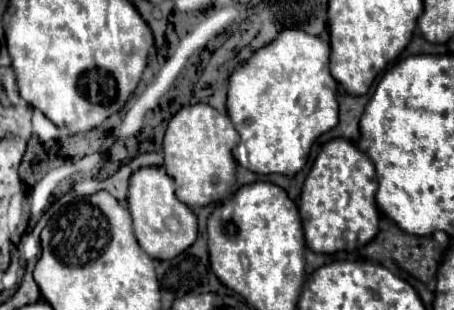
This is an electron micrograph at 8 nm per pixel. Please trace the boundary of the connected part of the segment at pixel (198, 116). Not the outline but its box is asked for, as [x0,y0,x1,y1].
[163,104,239,206]

